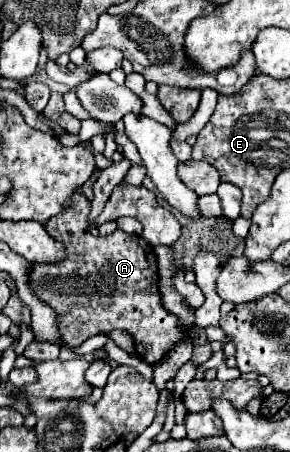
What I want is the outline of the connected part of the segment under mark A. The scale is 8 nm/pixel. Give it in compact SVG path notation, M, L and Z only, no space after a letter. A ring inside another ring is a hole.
M74 194L70 206L44 224L54 240L66 244L68 260L58 264L34 264L30 288L58 312L60 332L70 348L80 346L94 334L108 334L118 328L134 336L138 356L154 366L168 356L178 340L188 338L178 318L162 306L156 254L142 236L132 236L124 230L116 230L110 236L90 234L88 214L90 202L86 196Z

